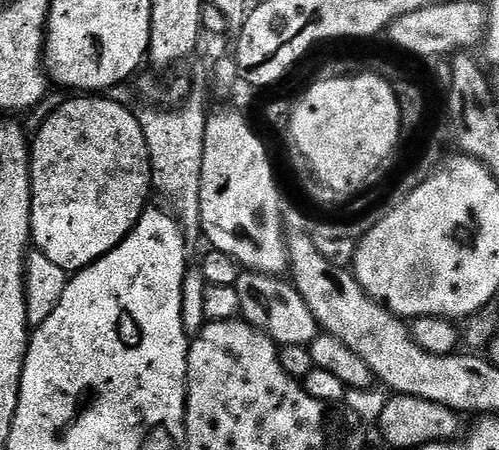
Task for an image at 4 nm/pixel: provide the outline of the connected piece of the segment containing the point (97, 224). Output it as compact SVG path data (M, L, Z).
M79 95L76 101L67 101L43 126L39 134L33 137L30 146L31 154L31 240L34 248L49 259L49 263L57 263L57 267L67 270L68 274L74 275L87 265L92 265L97 259L104 257L113 247L117 247L133 231L133 227L141 219L144 209L148 208L147 196L152 196L153 186L151 183L151 156L149 147L145 143L145 135L141 131L141 123L134 112L130 113L126 104L114 99L108 99L103 95Z

